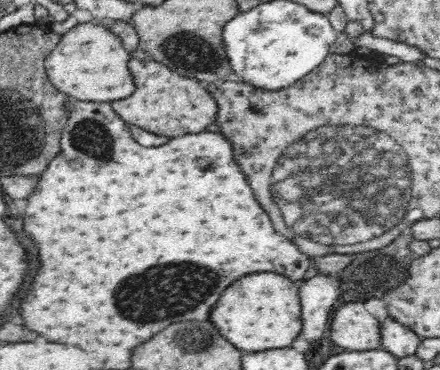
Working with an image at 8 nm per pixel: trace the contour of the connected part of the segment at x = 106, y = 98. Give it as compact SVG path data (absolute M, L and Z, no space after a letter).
M89 22L78 24L62 34L57 47L45 58L44 68L53 86L70 98L110 103L129 97L135 91L135 83L127 67L131 57L131 52L115 32L107 26Z

